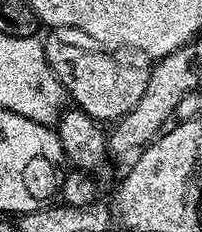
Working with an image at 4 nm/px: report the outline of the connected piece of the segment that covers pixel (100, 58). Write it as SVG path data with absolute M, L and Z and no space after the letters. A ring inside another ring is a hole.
M50 33L45 36L46 60L56 73L58 80L64 85L67 96L72 100L77 110L88 113L99 121L117 121L123 119L144 97L144 89L148 89L149 70L141 71L138 67L129 67L126 63L117 63L113 54L102 49L89 51L86 47L77 47L66 39L61 39L61 34Z

